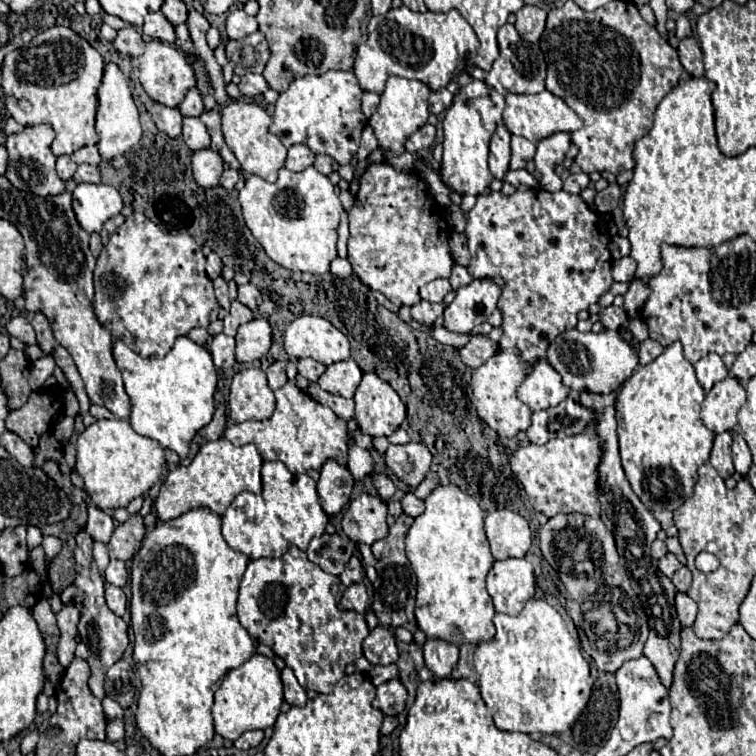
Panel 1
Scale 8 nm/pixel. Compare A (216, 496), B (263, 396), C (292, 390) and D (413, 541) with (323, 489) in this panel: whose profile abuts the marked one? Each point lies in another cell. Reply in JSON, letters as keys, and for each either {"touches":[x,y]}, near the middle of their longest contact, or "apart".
{"A":"apart","B":"apart","C":{"touches":[332,458]},"D":"apart"}

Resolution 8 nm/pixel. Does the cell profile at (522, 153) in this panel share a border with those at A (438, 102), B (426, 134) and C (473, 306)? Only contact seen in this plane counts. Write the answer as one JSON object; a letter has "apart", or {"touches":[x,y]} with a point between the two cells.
{"A":"apart","B":"apart","C":"apart"}

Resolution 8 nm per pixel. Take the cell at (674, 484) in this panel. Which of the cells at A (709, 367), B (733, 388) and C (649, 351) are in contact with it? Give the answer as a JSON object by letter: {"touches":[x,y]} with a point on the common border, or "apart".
{"A":{"touches":[698,379]},"B":{"touches":[702,419]},"C":{"touches":[654,359]}}

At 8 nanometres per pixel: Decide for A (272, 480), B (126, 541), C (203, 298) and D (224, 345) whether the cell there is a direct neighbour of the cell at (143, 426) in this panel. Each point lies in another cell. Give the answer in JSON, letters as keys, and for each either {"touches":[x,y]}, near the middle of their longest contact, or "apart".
{"A":"apart","B":"apart","C":{"touches":[153,354]},"D":{"touches":[212,359]}}

